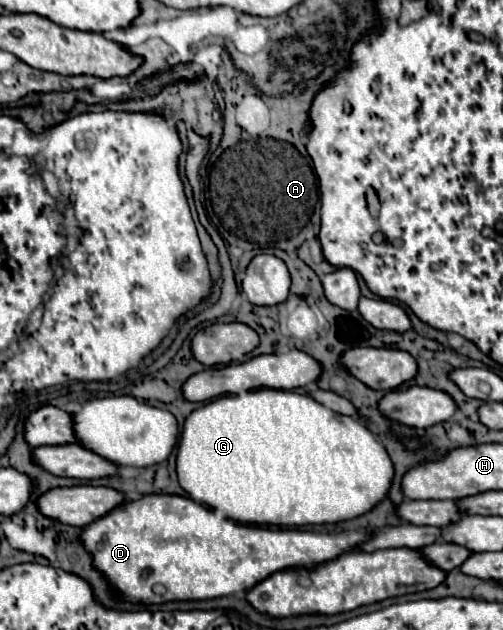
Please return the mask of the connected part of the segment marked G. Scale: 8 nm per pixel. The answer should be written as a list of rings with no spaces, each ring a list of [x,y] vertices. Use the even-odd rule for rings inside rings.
[[[257,389],[241,395],[223,395],[213,399],[201,407],[197,407],[183,423],[179,449],[177,449],[177,475],[179,485],[191,495],[195,501],[205,503],[213,509],[219,509],[229,519],[239,523],[255,523],[255,525],[319,525],[319,523],[337,523],[359,517],[373,509],[389,491],[393,479],[393,463],[381,445],[381,441],[355,417],[339,415],[321,403],[313,401],[309,395],[299,395],[295,391],[275,391],[275,389]]]

